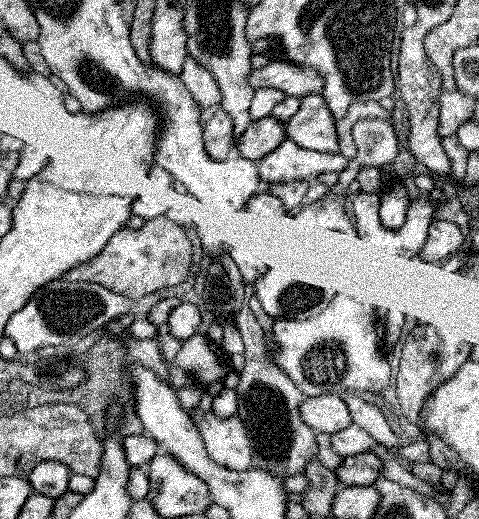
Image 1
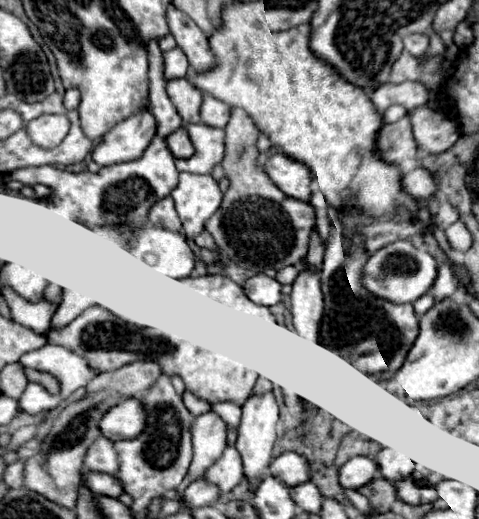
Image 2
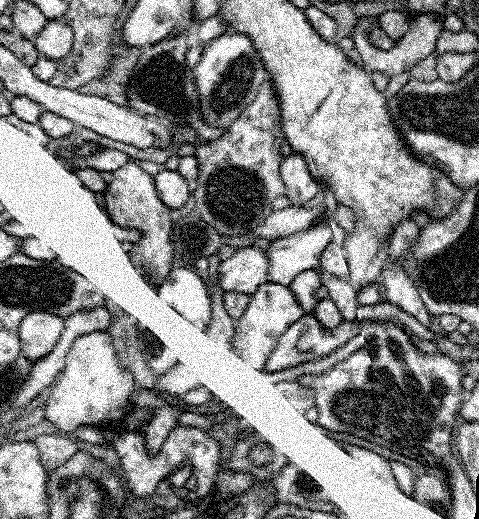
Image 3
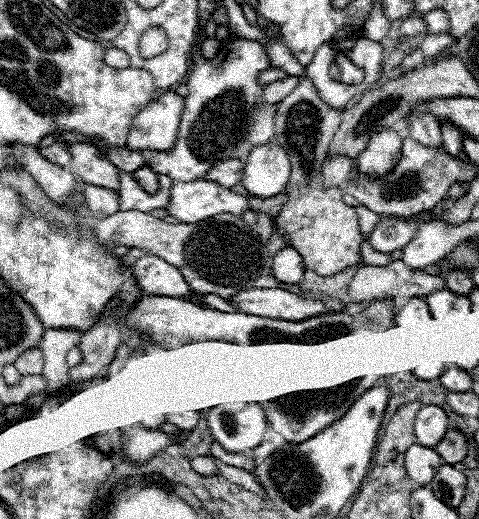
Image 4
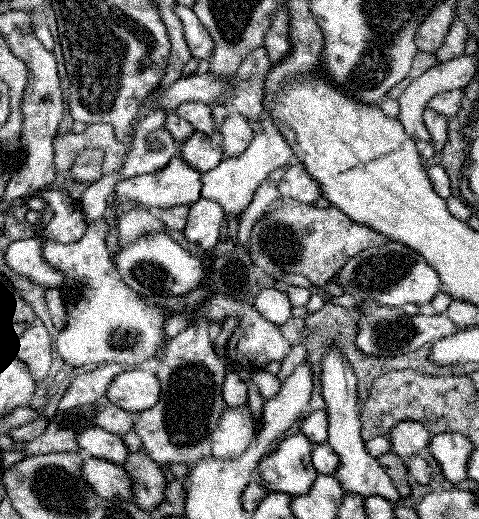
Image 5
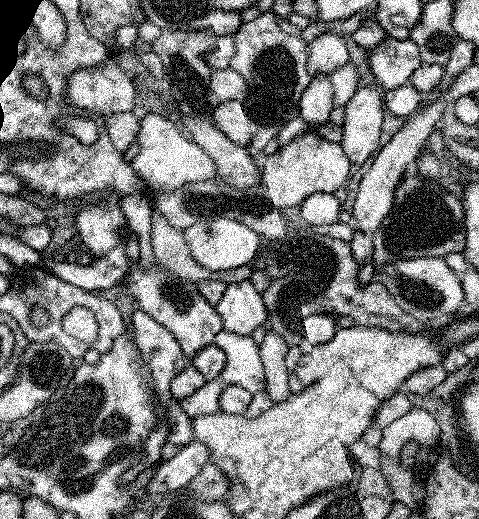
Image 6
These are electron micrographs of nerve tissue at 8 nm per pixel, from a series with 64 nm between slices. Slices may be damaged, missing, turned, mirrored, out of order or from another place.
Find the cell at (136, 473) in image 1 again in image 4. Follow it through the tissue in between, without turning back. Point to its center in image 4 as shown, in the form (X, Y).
(456, 379)

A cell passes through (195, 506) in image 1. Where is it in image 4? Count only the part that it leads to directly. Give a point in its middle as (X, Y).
(453, 311)

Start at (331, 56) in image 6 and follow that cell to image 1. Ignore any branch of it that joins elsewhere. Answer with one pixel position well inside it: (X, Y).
(230, 447)

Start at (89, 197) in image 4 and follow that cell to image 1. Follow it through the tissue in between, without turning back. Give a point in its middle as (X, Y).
(218, 132)

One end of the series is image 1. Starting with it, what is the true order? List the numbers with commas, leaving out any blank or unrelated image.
1, 5, 3, 6, 2, 4

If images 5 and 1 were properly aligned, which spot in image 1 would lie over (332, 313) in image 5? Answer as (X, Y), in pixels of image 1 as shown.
(121, 338)

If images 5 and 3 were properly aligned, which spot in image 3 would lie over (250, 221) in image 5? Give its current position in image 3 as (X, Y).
(251, 228)

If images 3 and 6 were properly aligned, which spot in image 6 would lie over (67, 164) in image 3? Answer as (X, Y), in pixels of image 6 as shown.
(352, 103)

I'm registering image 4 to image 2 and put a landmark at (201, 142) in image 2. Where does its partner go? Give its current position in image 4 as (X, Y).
(140, 195)

